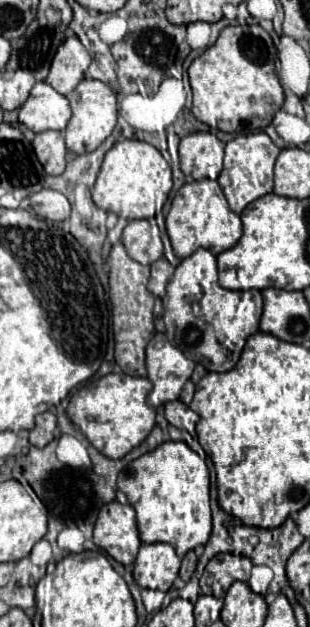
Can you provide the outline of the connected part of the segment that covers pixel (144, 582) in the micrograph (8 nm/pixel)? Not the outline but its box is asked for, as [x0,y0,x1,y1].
[134,544,180,592]

